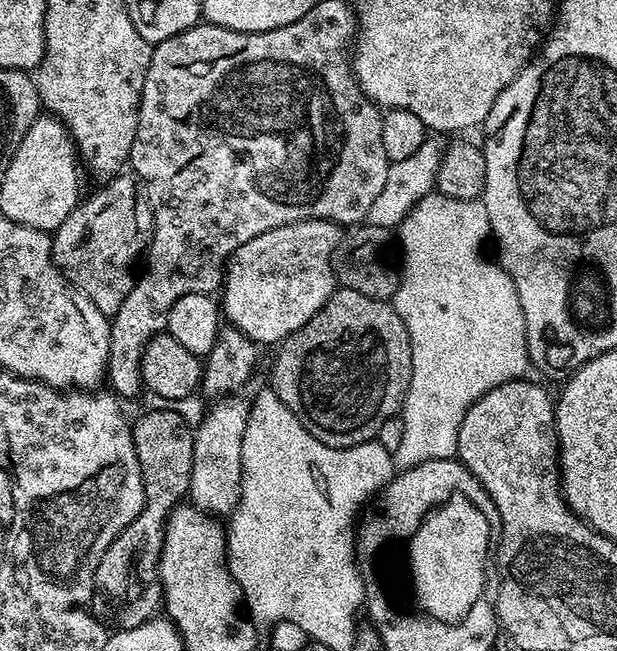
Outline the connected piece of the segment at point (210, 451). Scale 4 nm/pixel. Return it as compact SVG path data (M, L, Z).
M229 394L219 397L216 404L205 411L200 424L195 425L194 466L190 472L188 496L195 507L217 518L231 517L240 500L242 482L242 438L248 425L250 407L243 395Z

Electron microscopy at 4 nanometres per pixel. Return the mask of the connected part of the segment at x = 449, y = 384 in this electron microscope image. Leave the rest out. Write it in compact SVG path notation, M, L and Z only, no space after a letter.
M431 191L427 196L423 196L406 214L406 218L401 222L398 235L400 235L400 248L404 251L404 264L402 263L402 275L398 290L391 298L391 305L396 309L398 318L408 331L410 346L412 347L412 373L410 374L410 386L407 394L404 395L402 405L402 443L399 444L398 450L392 453L392 463L397 469L413 468L422 462L431 460L450 460L456 456L456 447L458 446L458 430L462 426L462 418L470 410L474 402L478 402L490 390L502 386L511 380L522 380L529 375L530 361L528 358L528 343L526 342L526 322L522 318L522 306L518 302L518 290L514 286L511 278L504 273L499 263L490 261L484 257L484 243L489 243L490 218L486 216L486 206L479 200L459 200L444 196L438 191Z

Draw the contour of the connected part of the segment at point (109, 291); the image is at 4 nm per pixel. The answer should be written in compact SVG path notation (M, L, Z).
M124 170L111 177L105 188L100 188L92 197L76 205L75 210L51 233L52 261L56 263L60 273L73 284L102 314L109 318L115 316L118 306L126 302L126 294L130 294L134 283L132 267L136 259L145 255L148 241L152 239L152 211L144 184L131 171Z

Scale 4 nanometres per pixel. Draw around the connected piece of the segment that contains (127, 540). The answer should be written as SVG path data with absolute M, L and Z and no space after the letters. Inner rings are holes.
M121 534L110 542L94 578L90 611L101 624L112 630L142 626L161 611L160 555L163 535L128 536Z

